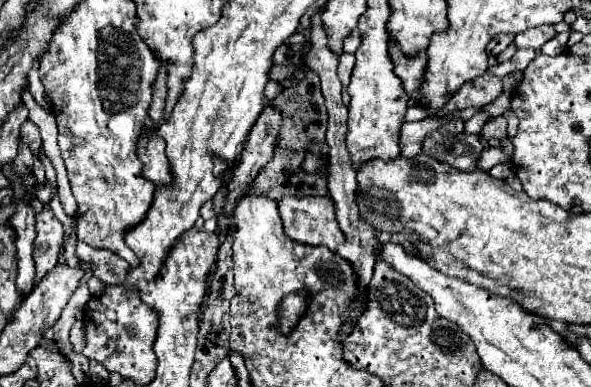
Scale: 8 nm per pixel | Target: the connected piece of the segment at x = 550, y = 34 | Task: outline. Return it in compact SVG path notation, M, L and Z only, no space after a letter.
M547 24L547 26L535 26L531 30L525 30L523 34L515 36L515 46L517 48L533 48L539 50L547 40L555 38L555 26Z

